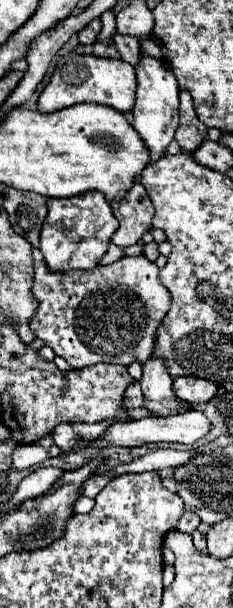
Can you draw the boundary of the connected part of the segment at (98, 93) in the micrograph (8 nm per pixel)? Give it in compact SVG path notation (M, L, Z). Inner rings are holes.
M65 54L57 60L57 70L53 72L49 84L39 96L39 112L49 114L63 110L73 104L95 102L111 106L119 112L129 112L135 102L135 68L125 60L97 58L93 54Z

